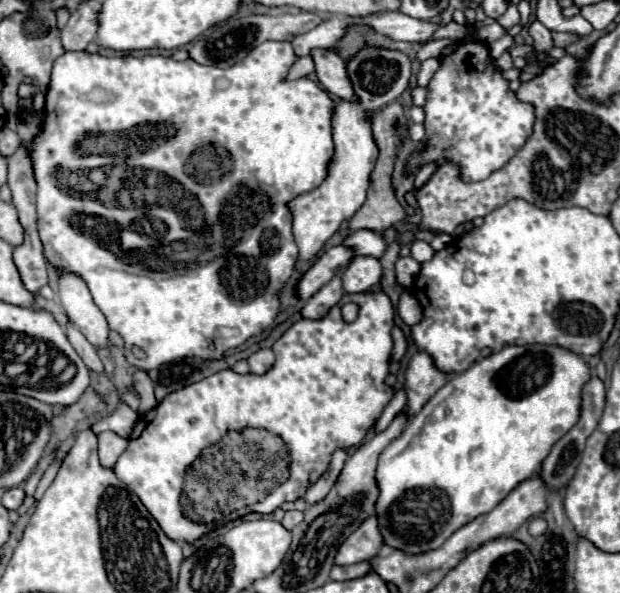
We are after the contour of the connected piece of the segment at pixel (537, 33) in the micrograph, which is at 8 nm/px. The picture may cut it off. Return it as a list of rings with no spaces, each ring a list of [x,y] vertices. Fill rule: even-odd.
[[[531,21],[527,25],[527,31],[529,35],[533,37],[533,47],[535,51],[549,51],[553,47],[553,41],[551,41],[551,31],[541,23],[541,21]]]

